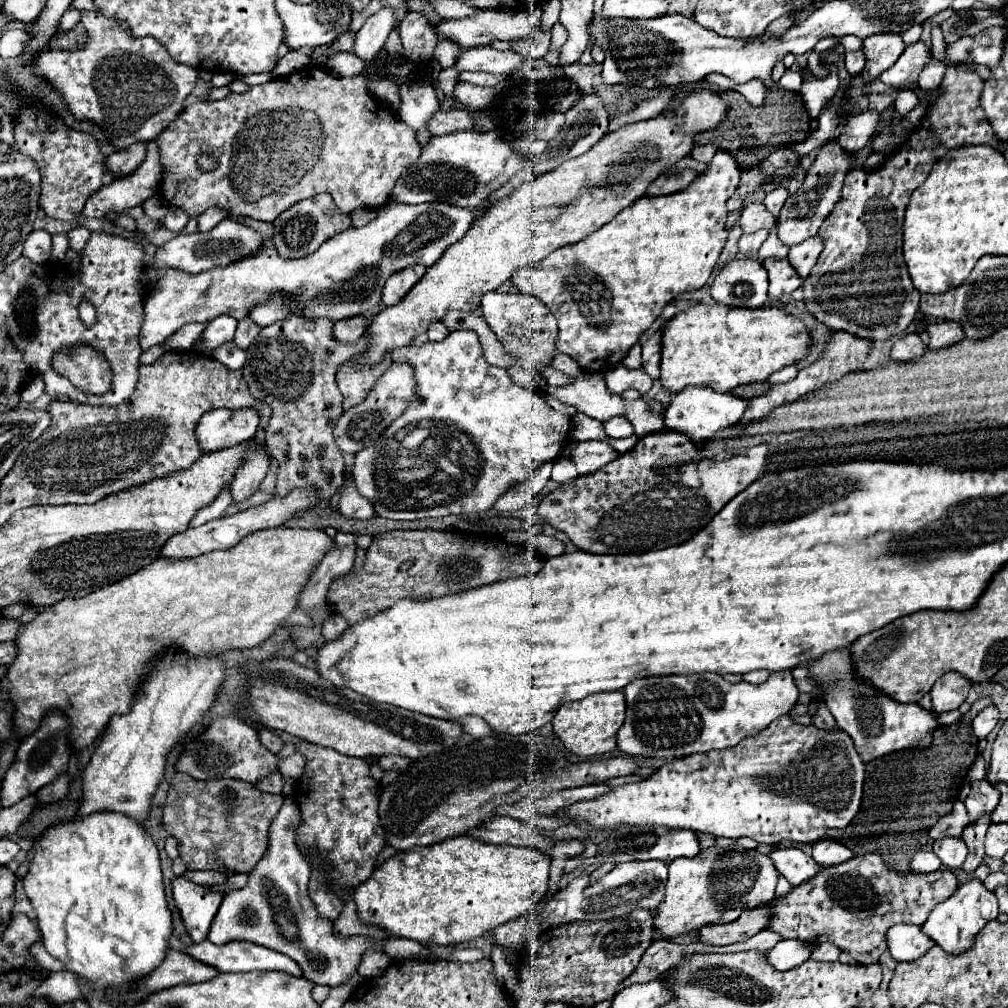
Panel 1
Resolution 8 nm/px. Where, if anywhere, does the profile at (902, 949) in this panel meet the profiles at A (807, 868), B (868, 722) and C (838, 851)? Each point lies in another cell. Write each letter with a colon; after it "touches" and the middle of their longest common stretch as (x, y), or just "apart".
A: apart
B: apart
C: apart

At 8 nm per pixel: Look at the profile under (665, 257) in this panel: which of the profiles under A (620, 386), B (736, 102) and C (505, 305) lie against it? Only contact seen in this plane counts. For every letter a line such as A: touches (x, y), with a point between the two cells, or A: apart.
A: touches (613, 368)
B: touches (731, 154)
C: touches (549, 310)

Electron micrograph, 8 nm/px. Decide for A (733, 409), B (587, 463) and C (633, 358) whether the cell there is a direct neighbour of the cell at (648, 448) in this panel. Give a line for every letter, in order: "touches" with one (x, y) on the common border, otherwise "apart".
A: touches (677, 432)
B: touches (596, 470)
C: apart

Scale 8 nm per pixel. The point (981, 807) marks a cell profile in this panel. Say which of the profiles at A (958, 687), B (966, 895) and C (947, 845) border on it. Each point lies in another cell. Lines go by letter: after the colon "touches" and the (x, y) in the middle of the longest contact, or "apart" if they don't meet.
A: apart
B: apart
C: apart

